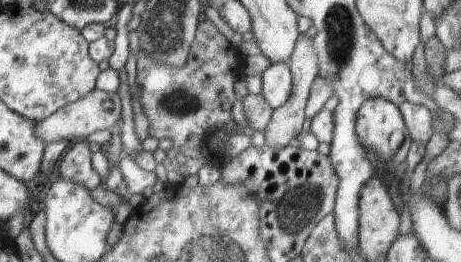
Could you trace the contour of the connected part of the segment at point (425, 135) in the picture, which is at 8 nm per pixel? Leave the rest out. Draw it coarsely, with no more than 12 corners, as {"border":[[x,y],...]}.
{"border":[[397,106],[412,141],[427,144],[434,133],[427,106]]}

